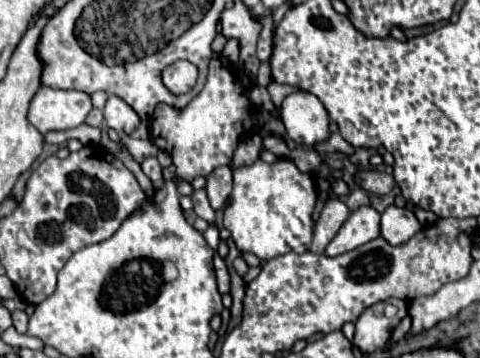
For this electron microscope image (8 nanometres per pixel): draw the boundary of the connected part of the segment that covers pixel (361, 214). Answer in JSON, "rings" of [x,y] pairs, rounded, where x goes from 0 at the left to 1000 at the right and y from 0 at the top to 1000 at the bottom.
{"rings":[[[746,578],[708,634],[704,656],[688,673],[675,712],[700,718],[733,701],[792,656],[792,595],[779,578]]]}

